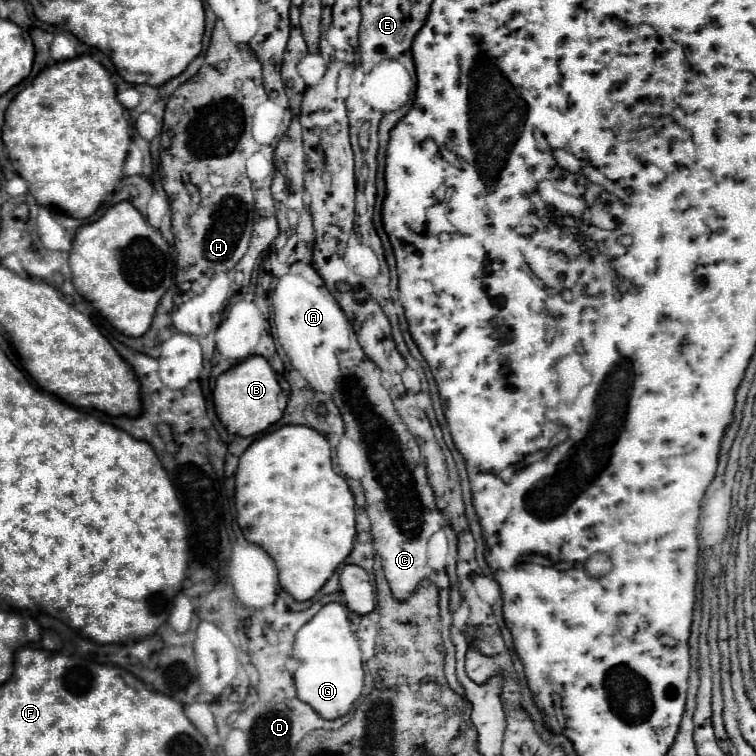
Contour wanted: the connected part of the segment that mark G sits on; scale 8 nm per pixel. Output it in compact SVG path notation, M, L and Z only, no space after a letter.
M326 603L296 633L292 657L300 661L300 667L294 673L296 693L300 701L306 701L324 719L342 717L352 709L354 701L362 693L364 669L358 639L350 627L348 613L340 603Z

